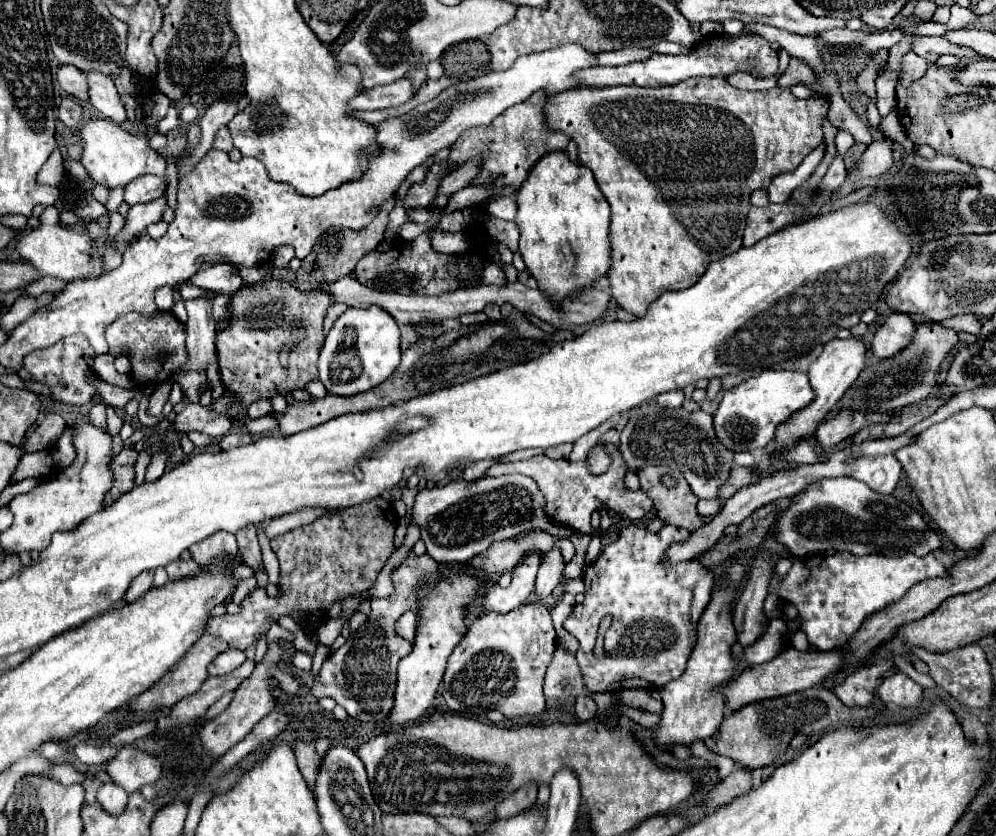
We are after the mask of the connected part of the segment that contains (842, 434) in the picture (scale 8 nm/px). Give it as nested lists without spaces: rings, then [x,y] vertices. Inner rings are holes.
[[[841,411],[837,413],[833,419],[821,423],[817,427],[817,443],[821,447],[833,447],[837,443],[841,443],[847,437],[853,437],[855,433],[859,433],[865,425],[871,423],[887,423],[889,415],[881,415],[881,413],[871,413],[871,415],[861,415],[861,413],[853,413],[853,411]]]

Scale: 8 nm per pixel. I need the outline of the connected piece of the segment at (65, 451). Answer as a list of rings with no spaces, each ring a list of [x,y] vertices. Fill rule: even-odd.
[[[65,431],[65,435],[59,439],[55,451],[53,451],[53,459],[57,461],[57,467],[65,469],[75,461],[75,449],[73,449],[73,437],[69,431]]]

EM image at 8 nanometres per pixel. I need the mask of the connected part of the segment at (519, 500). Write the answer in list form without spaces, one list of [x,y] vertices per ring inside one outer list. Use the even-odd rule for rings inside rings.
[[[511,473],[501,477],[481,477],[471,483],[459,477],[457,481],[447,483],[443,487],[423,489],[419,491],[415,505],[411,509],[411,521],[415,521],[421,527],[421,539],[427,545],[427,555],[431,555],[437,563],[465,563],[471,557],[487,551],[491,543],[501,539],[511,539],[529,529],[541,529],[555,539],[569,539],[571,535],[575,535],[571,527],[561,525],[551,515],[547,515],[545,495],[541,493],[539,485],[531,477],[521,473]]]

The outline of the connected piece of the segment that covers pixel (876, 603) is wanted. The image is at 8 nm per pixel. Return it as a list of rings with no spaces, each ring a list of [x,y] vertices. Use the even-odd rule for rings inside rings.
[[[839,551],[835,555],[811,557],[811,573],[809,559],[793,559],[793,555],[789,559],[793,561],[791,571],[781,579],[773,575],[773,587],[769,591],[779,593],[783,601],[799,609],[801,629],[809,643],[821,651],[843,647],[871,613],[901,599],[901,595],[905,595],[905,591],[915,583],[947,573],[947,567],[941,565],[933,553],[925,557],[917,557],[913,553],[901,557],[885,557],[877,553],[857,557],[853,553]]]

